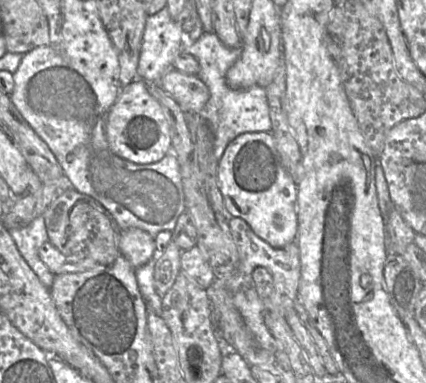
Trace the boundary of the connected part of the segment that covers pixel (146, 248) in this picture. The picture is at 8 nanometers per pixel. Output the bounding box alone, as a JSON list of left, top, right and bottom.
[118,228,158,269]

